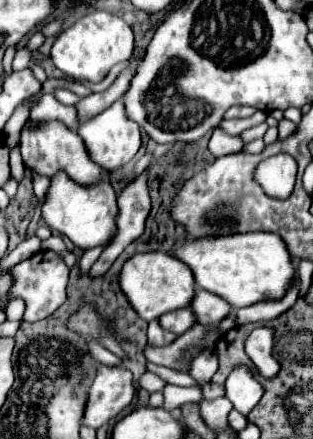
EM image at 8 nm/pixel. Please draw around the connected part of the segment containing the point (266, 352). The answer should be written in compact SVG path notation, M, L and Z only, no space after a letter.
M256 327L246 339L246 355L264 379L274 379L280 373L280 363L272 355L274 327Z

